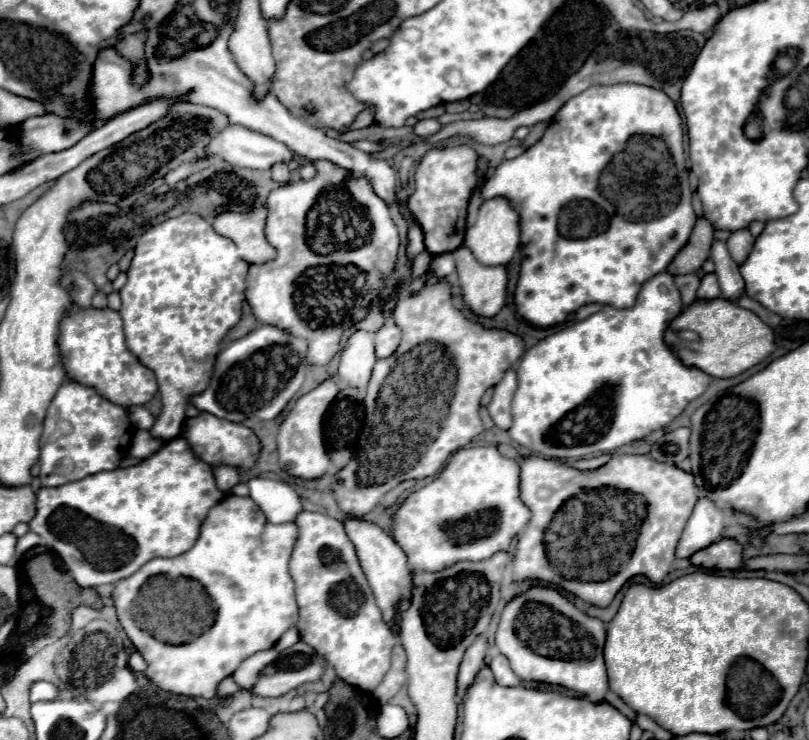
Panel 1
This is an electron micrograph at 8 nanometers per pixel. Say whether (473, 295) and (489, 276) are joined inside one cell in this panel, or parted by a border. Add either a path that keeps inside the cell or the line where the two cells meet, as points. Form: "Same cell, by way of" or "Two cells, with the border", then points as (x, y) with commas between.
Same cell, by way of (479, 293)

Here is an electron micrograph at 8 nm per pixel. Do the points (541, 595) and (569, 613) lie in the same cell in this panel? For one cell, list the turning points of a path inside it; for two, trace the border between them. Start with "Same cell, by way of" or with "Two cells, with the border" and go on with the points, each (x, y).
Same cell, by way of (555, 599)

